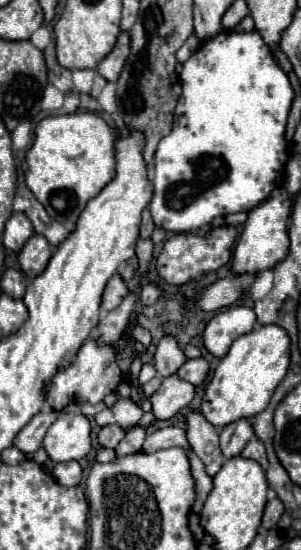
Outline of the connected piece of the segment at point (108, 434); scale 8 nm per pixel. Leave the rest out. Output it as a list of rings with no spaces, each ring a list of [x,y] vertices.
[[[106,425],[98,433],[98,441],[100,441],[102,447],[116,447],[126,433],[128,433],[128,429],[122,429],[122,427],[116,427],[116,425]]]

